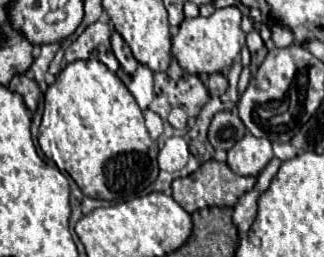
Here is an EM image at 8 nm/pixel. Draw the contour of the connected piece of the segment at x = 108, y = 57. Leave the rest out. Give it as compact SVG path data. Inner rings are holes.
M95 22L85 28L85 32L65 50L65 60L75 62L75 60L101 60L111 72L119 70L119 62L115 54L111 52L109 44L109 26L103 22Z

